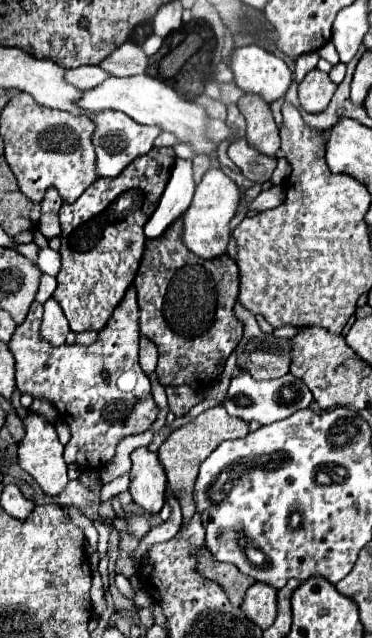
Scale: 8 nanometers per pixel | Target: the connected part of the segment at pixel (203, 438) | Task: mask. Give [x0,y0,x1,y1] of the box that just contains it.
[158,406,248,524]

